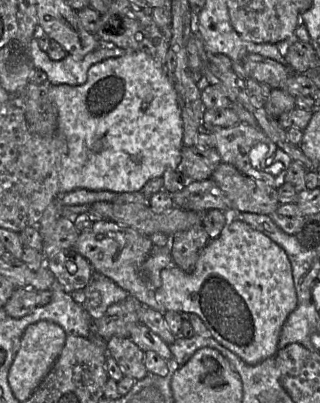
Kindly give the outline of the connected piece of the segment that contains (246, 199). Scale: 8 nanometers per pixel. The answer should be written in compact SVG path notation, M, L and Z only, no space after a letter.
M220 162L209 179L228 196L236 211L271 215L280 205L277 189L241 173L230 164Z

